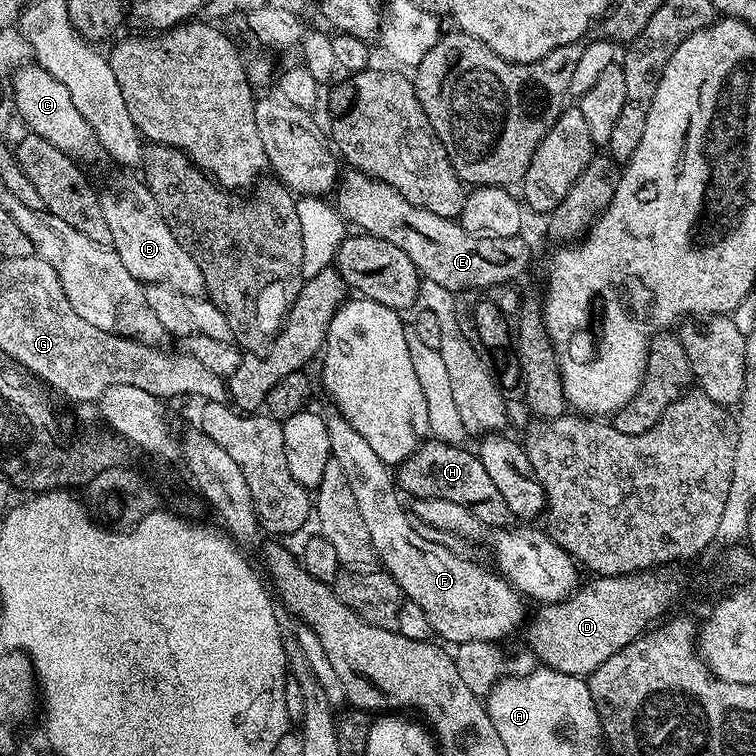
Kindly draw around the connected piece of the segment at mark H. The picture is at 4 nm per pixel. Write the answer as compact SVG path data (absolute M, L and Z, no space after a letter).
M435 438L421 441L415 451L397 467L397 487L404 494L410 494L409 497L413 499L445 498L460 506L466 506L479 525L482 523L492 526L491 528L507 527L513 519L509 506L495 489L479 455L466 449L467 447L444 443Z

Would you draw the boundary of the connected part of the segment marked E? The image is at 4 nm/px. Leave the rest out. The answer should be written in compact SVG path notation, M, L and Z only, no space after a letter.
M348 170L345 171L345 173L345 176L343 173L343 175L339 177L338 183L334 188L334 197L336 196L336 200L334 199L334 207L336 211L340 213L341 217L343 217L349 225L357 224L357 226L360 227L357 229L359 229L361 233L369 236L377 236L386 242L394 242L394 246L398 246L398 250L405 252L405 254L407 254L410 258L410 262L414 262L414 266L419 270L423 279L429 280L430 282L438 282L438 286L446 286L446 290L450 290L453 294L459 294L469 290L486 290L494 288L494 285L496 284L502 284L518 277L527 266L530 258L530 248L524 240L525 237L523 235L503 237L470 235L470 233L467 232L455 219L447 216L439 216L438 214L430 214L430 210L422 210L418 206L414 206L410 202L406 202L406 198L402 198L402 194L398 194L398 192L390 187L390 185L386 182L376 180L373 176L368 176L364 172L357 172L355 170Z

